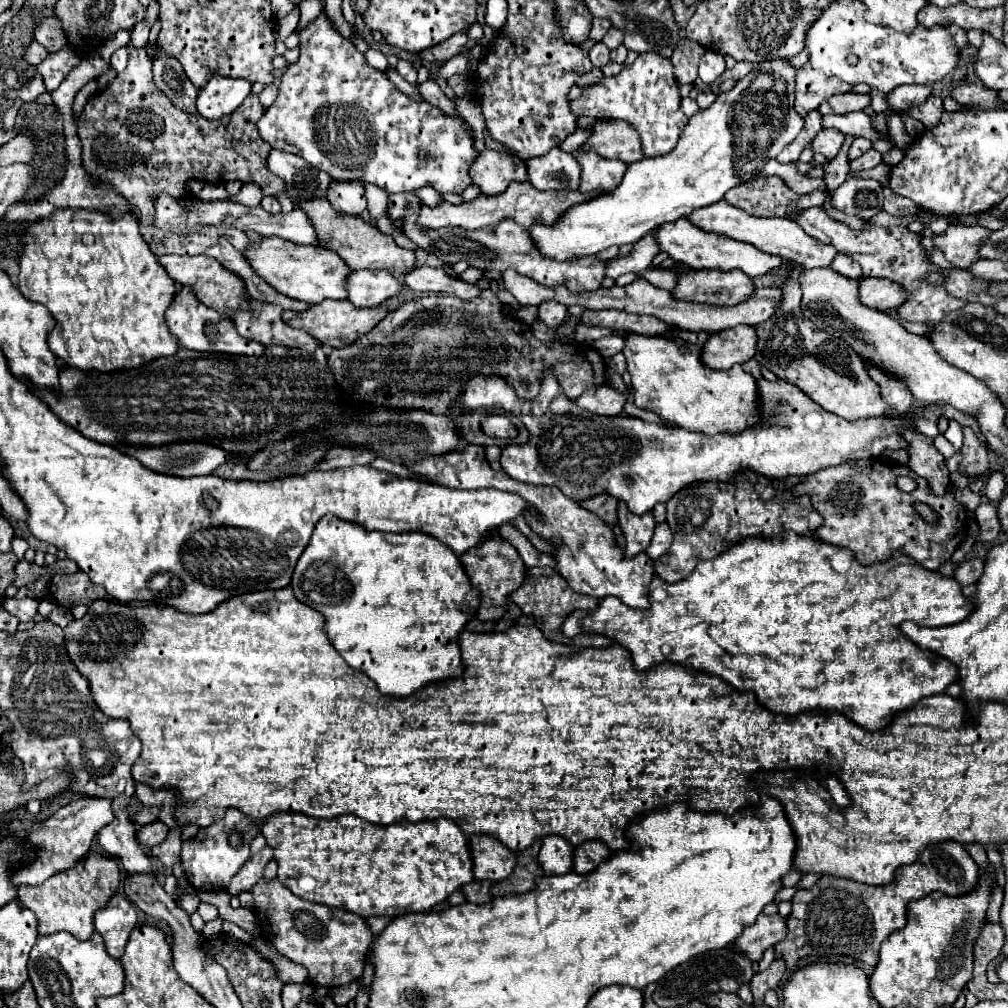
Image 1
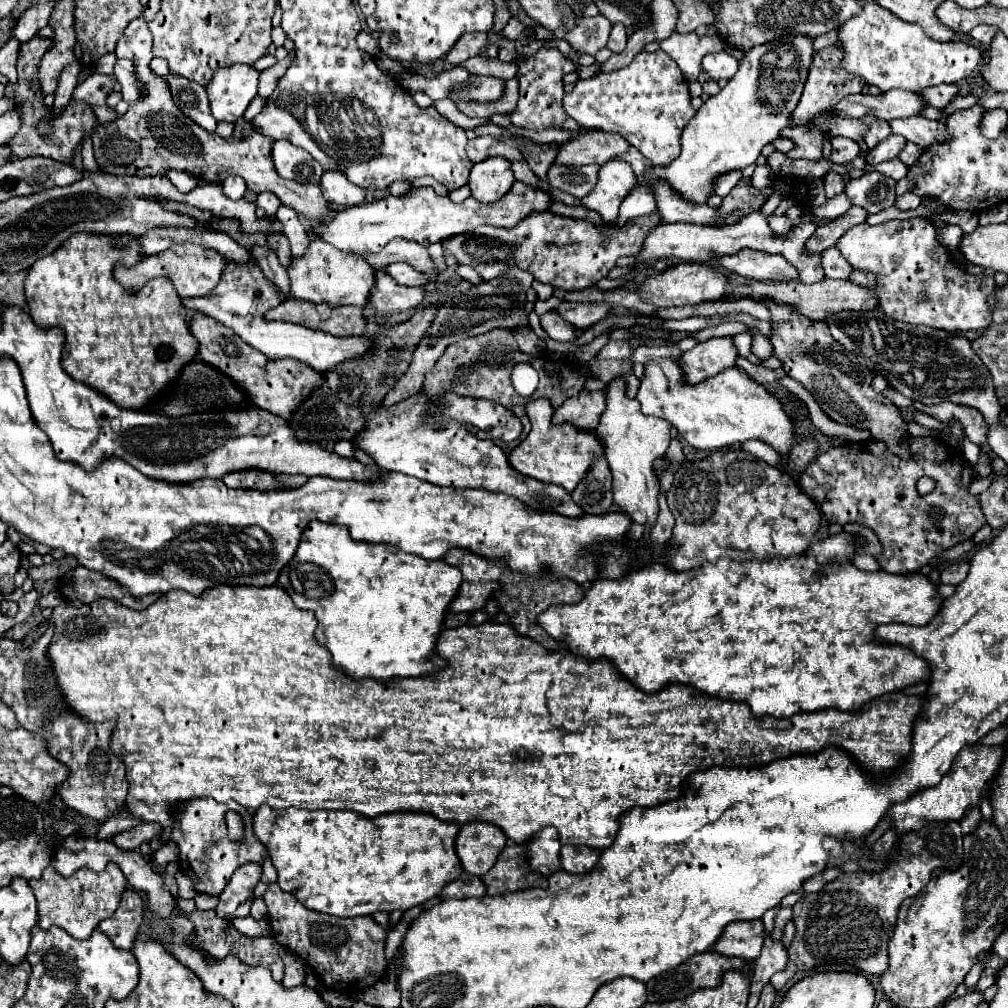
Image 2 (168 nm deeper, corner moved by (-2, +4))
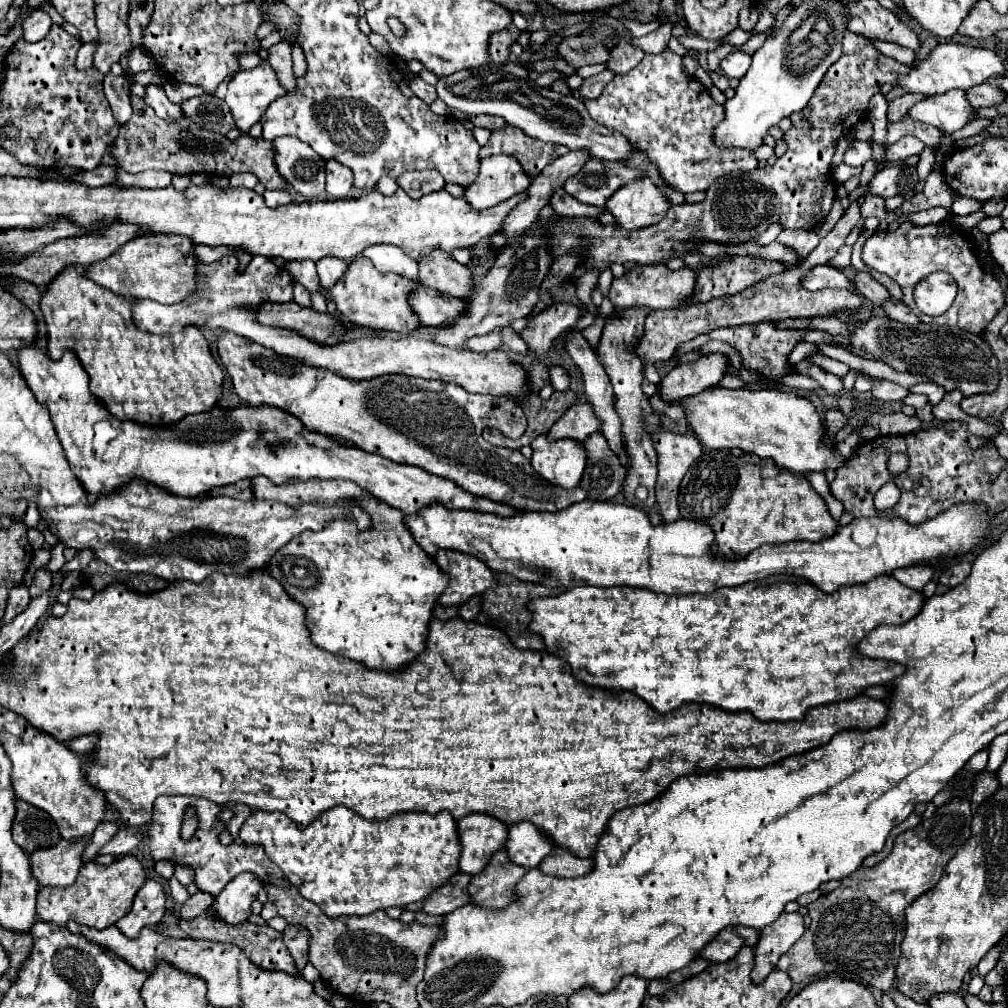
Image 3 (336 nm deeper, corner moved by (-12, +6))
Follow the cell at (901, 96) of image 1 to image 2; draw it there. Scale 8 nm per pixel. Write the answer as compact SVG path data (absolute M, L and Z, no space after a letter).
M943 84L943 86L929 86L919 92L923 102L933 108L943 108L947 102L951 102L957 96L957 88L953 84Z

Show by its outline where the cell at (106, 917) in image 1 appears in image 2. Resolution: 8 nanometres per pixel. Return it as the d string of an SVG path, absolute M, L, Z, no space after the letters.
M127 888L121 896L119 908L111 918L99 922L99 930L113 942L113 946L129 952L133 948L141 922L143 922L143 900L135 890Z

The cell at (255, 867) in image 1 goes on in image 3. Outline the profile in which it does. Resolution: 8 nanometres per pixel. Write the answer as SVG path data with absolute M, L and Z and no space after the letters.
M237 876L237 880L233 880L225 892L215 896L215 902L209 908L209 916L219 918L227 924L247 922L259 888L261 884L257 884L255 876Z

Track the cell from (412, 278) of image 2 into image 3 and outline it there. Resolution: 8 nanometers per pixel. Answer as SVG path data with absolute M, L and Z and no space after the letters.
M373 244L373 246L365 248L359 256L371 260L373 266L383 274L385 272L395 272L395 274L409 276L409 278L419 276L419 264L415 260L409 260L409 256L405 256L401 252L401 248L397 248L397 246Z

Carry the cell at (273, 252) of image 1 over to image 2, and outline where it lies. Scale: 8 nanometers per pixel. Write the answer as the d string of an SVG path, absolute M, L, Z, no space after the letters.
M313 238L301 258L291 258L287 268L291 280L291 296L313 304L327 302L331 306L365 306L369 290L375 282L375 270L359 254L343 254L343 250Z

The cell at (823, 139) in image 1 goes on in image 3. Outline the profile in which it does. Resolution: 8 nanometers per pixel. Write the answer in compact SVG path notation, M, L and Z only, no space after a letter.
M853 140L843 156L843 162L849 166L863 166L867 160L871 160L871 142Z

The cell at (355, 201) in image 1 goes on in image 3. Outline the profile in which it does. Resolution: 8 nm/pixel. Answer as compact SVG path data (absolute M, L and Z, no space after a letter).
M327 160L325 174L327 174L327 194L331 198L345 198L353 188L353 172L339 164L337 160Z

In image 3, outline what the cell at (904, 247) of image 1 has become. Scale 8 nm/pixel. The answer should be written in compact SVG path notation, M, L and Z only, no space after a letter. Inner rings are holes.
M909 220L901 224L897 230L873 234L867 238L863 246L863 262L871 266L873 270L893 278L901 290L903 290L903 302L917 314L921 316L923 322L937 322L941 326L957 326L965 332L971 334L981 334L985 326L995 318L995 314L1005 306L1005 294L997 282L997 278L989 272L985 272L975 256L975 244L969 234L963 234L959 228L949 224L949 236L941 236L939 226L913 226ZM931 272L947 272L955 278L959 284L959 294L945 314L939 318L929 318L925 316L913 302L913 288L915 284L925 278Z

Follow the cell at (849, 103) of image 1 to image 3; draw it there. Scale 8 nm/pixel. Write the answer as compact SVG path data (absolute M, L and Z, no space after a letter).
M953 90L941 96L927 96L909 110L909 116L933 124L943 132L957 132L975 118L975 108L969 104L965 92Z

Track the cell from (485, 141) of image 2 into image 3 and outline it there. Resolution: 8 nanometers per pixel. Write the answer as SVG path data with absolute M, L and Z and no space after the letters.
M505 124L503 128L491 132L491 138L485 146L481 146L479 156L487 158L491 154L509 154L517 158L517 162L521 164L527 176L535 178L553 158L563 156L567 152L569 150L565 146L557 146L551 142L531 138L519 128Z

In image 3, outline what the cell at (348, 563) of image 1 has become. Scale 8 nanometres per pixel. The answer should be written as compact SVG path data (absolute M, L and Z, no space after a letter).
M253 478L251 488L257 500L275 500L291 508L309 502L319 506L333 506L337 500L355 500L357 504L367 506L371 516L371 528L367 530L357 530L353 516L345 516L343 520L327 522L319 532L303 532L279 548L267 562L267 572L285 588L289 598L305 608L305 626L313 644L349 660L363 662L369 668L381 670L399 670L425 650L431 610L437 602L437 596L441 596L445 590L447 580L443 572L439 572L433 558L419 548L413 534L403 524L403 518L399 518L399 510L383 504L361 486L347 480L287 480L283 484L273 484L265 478Z

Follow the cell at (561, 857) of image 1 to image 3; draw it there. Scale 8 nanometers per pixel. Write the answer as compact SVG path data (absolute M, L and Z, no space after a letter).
M523 820L507 826L505 850L511 862L523 868L537 868L539 860L551 852L551 844L537 832L537 828L533 828L533 824L529 824L529 820Z

